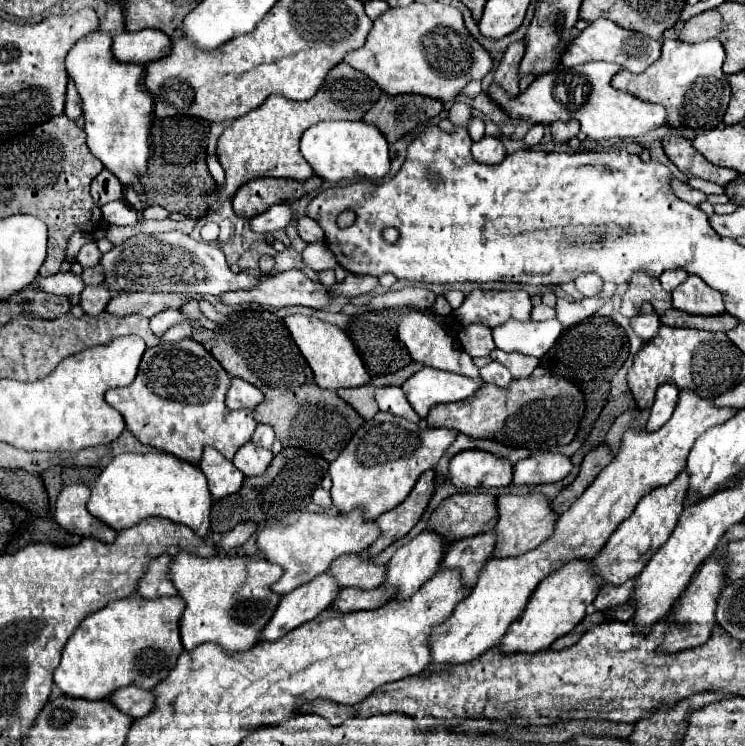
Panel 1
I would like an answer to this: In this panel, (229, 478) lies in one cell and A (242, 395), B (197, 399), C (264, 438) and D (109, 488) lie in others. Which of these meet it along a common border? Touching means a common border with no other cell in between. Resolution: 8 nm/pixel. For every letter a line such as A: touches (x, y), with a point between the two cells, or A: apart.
A: apart
B: touches (216, 449)
C: apart
D: touches (206, 481)

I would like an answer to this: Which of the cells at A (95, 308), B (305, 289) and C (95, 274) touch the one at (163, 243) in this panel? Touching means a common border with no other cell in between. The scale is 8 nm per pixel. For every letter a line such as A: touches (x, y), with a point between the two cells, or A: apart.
A: touches (108, 287)
B: touches (242, 290)
C: touches (103, 272)

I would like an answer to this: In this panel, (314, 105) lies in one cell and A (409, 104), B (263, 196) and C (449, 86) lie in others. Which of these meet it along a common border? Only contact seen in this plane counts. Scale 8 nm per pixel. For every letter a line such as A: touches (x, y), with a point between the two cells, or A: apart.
A: touches (371, 105)
B: touches (271, 177)
C: touches (364, 75)

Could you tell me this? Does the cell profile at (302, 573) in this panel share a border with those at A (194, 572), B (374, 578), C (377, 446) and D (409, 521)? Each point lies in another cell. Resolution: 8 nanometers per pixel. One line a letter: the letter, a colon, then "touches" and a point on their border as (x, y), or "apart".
A: touches (279, 577)
B: touches (343, 554)
C: touches (357, 508)
D: touches (377, 537)

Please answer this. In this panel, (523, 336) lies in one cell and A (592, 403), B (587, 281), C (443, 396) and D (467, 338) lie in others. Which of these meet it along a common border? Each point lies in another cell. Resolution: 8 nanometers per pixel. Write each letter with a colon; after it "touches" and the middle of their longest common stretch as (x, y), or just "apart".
A: touches (553, 343)
B: apart
C: apart
D: touches (492, 338)

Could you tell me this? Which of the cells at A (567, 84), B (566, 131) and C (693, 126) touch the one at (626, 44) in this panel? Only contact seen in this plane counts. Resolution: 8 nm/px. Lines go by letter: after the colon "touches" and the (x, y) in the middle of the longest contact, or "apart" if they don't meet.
A: touches (593, 60)
B: apart
C: touches (648, 66)

